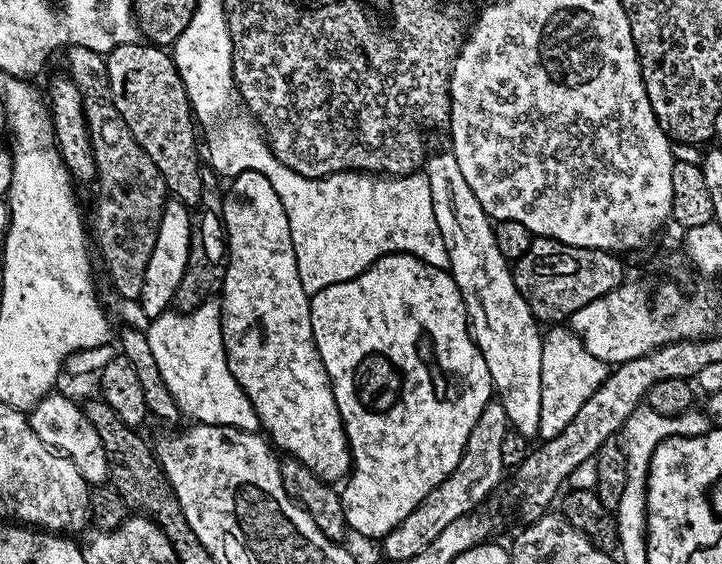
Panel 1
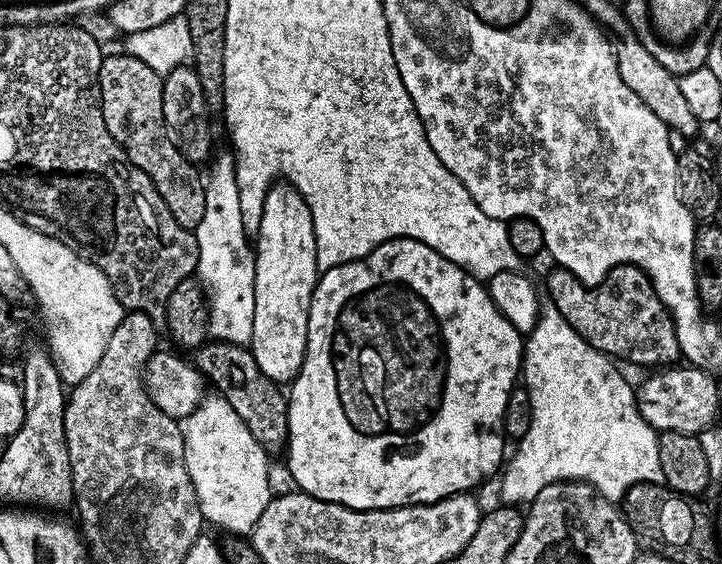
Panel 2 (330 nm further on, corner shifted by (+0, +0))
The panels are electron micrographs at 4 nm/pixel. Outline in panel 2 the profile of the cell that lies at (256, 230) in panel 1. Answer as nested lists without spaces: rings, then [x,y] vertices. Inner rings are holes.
[[[277,182],[266,194],[262,206],[262,218],[256,225],[254,237],[256,265],[254,266],[254,334],[250,350],[254,354],[254,362],[258,362],[258,370],[266,374],[281,386],[291,385],[292,379],[300,372],[306,354],[308,341],[308,319],[310,318],[310,302],[316,289],[318,269],[316,266],[316,239],[314,238],[314,222],[310,214],[310,206],[298,194],[293,184]]]

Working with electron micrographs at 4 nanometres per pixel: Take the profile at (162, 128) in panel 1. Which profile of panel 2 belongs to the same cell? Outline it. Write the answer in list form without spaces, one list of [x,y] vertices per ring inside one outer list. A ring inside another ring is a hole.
[[[105,55],[100,61],[100,105],[106,130],[110,130],[112,137],[124,146],[130,162],[134,162],[134,166],[138,166],[138,170],[154,182],[154,190],[162,194],[162,202],[166,202],[166,210],[174,214],[174,222],[195,230],[206,211],[206,180],[202,172],[200,174],[201,169],[182,158],[174,142],[166,138],[166,122],[162,118],[164,81],[161,73],[146,66],[146,62],[138,62],[138,58],[119,55]]]

